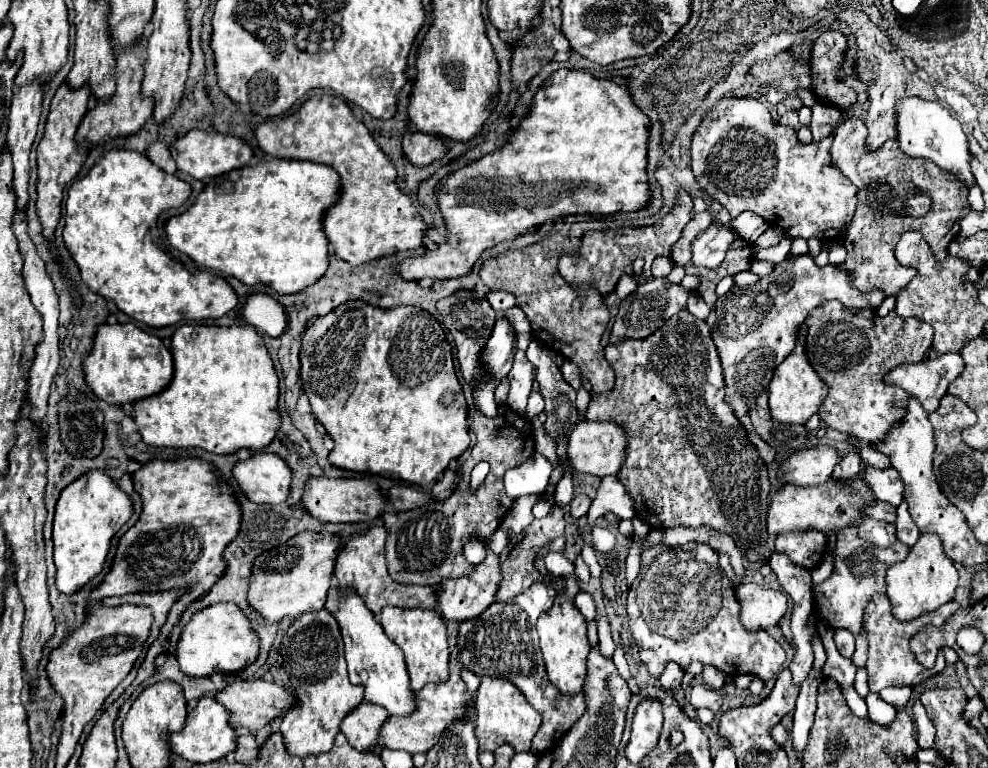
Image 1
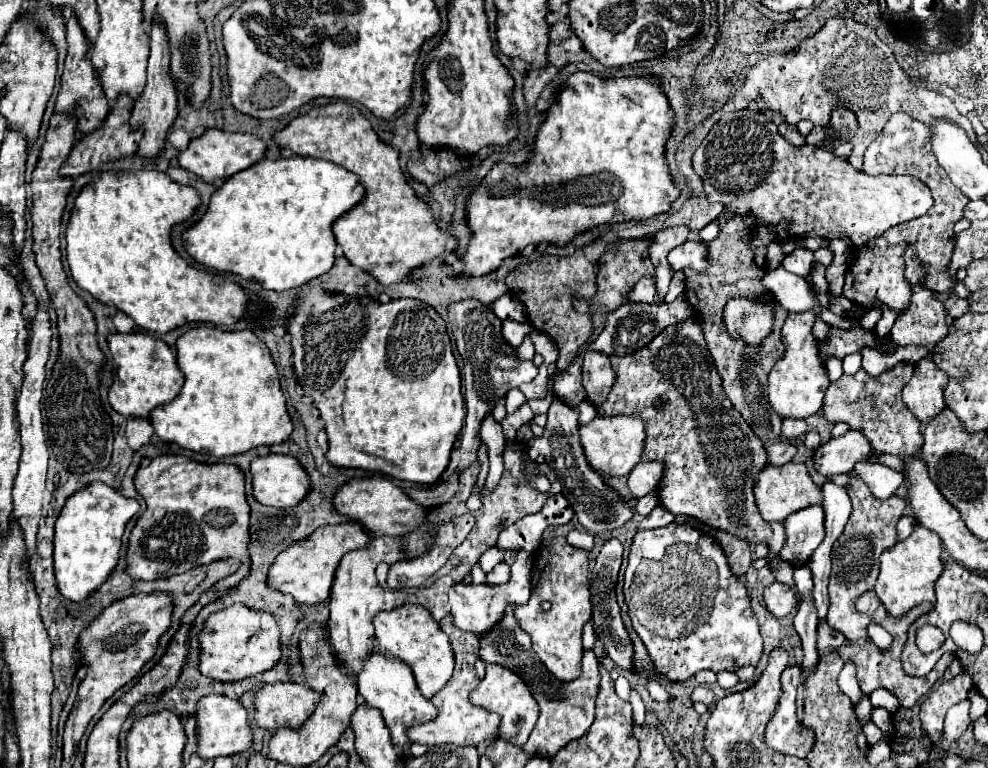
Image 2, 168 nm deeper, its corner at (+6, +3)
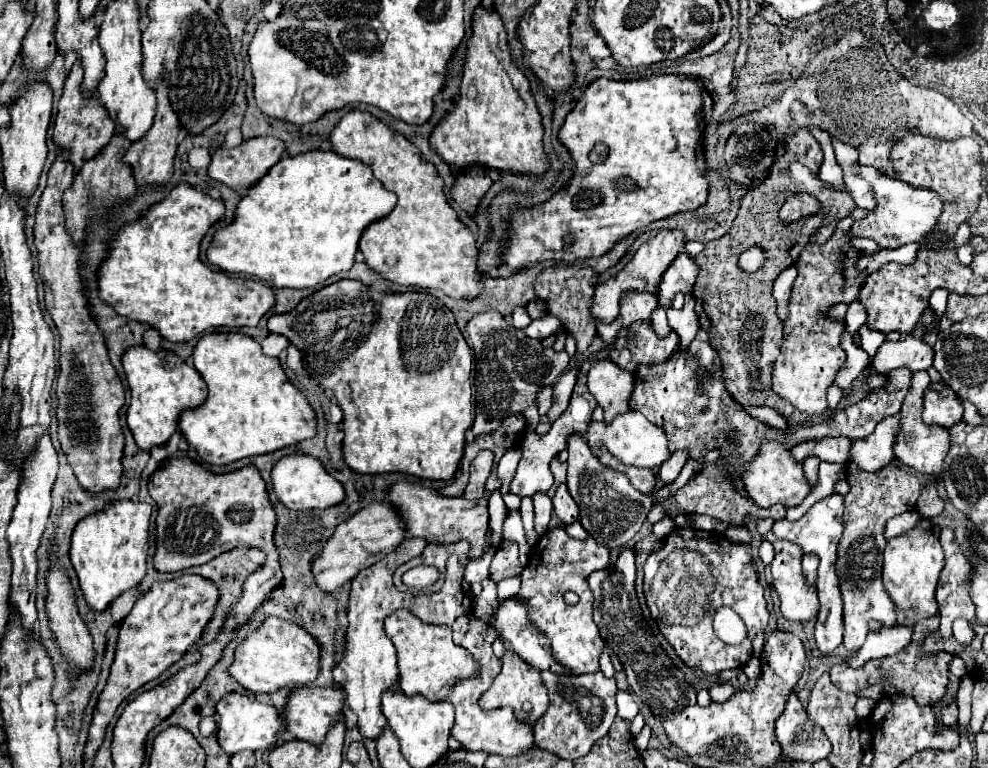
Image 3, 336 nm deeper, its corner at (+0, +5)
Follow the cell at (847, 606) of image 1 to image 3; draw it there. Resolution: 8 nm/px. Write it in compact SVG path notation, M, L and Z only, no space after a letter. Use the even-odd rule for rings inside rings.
M849 461L845 465L845 471L851 489L845 495L845 513L843 513L845 531L837 547L835 565L843 597L843 621L845 621L843 645L847 651L855 653L865 643L865 637L869 633L867 623L871 619L877 619L883 627L895 625L895 607L881 583L881 557L883 557L881 553L887 545L883 531L885 523L891 517L897 517L915 507L917 495L921 493L921 483L915 475L899 467L883 467L875 473L869 473L855 467L855 463Z

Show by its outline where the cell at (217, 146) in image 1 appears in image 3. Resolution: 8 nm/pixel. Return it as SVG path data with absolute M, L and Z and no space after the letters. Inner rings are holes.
M251 137L251 139L245 139L241 145L233 147L233 149L227 149L225 145L217 147L211 153L211 163L209 163L207 171L209 171L211 179L243 193L243 191L247 191L247 187L251 183L261 179L263 171L269 171L281 159L283 151L285 151L285 145L277 137Z

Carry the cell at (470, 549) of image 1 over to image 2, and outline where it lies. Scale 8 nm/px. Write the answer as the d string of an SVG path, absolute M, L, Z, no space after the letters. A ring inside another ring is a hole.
M497 547L487 549L487 551L481 555L481 559L479 559L479 567L483 569L483 573L489 573L497 563L501 563L501 561L503 561L503 555L505 555L503 549L497 549Z

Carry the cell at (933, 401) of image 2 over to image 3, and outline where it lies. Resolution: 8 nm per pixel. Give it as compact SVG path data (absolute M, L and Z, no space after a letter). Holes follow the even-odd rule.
M935 367L927 369L931 383L943 383L941 391L927 389L923 395L923 423L927 425L941 425L941 427L951 427L951 423L957 423L963 417L963 405L955 391L943 381L939 371Z

